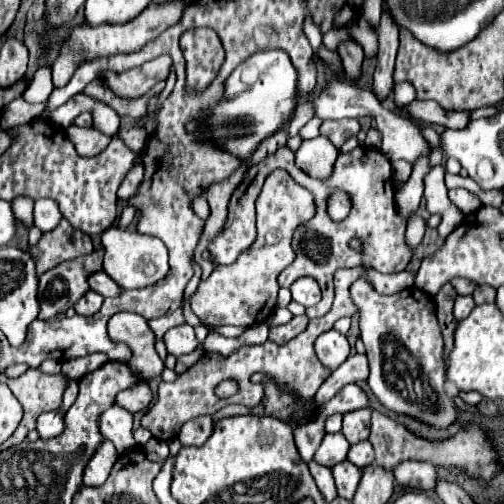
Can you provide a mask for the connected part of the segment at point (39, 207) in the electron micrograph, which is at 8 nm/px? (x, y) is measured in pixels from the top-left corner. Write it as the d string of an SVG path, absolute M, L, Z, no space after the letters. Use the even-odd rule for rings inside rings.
M35 200L35 226L43 232L49 232L53 230L59 220L61 220L61 210L57 208L57 202L55 200Z

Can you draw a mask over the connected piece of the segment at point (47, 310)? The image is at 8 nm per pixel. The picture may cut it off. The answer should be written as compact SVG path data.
M97 248L87 256L67 260L63 264L59 264L57 268L53 268L53 270L45 272L43 276L39 276L39 294L37 294L39 304L41 304L39 318L49 320L49 318L63 316L63 314L68 318L73 317L76 312L74 307L71 306L81 296L85 296L85 292L89 292L89 276L91 276L91 272L101 272L101 270L103 270L103 248Z

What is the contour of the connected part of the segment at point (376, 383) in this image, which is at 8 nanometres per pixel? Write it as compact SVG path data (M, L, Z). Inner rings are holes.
M367 278L355 280L349 296L359 312L361 340L371 366L367 382L379 402L395 414L407 414L437 428L451 424L455 420L455 404L443 390L443 338L431 298L421 290L417 294L415 288L385 296L379 294Z

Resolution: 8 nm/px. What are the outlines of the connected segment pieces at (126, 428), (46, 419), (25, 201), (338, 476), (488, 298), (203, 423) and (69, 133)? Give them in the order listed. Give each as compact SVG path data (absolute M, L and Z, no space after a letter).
M111 406L99 418L99 430L107 440L113 440L117 454L123 456L129 448L135 448L133 440L133 414L121 406Z
M43 412L37 418L37 428L41 438L55 438L63 432L63 414L59 412Z
M17 196L17 200L13 200L11 204L13 204L15 218L25 222L31 228L33 226L33 200L29 200L29 196Z
M349 460L335 464L331 470L333 470L333 478L335 478L335 486L337 486L339 496L345 500L351 500L355 496L357 486L359 486L361 470L355 464L351 464Z
M477 286L473 292L473 300L475 300L475 304L495 302L495 288L493 286Z
M197 416L181 428L177 438L181 440L183 446L203 446L213 432L213 424L215 422L211 416Z
M75 124L65 128L65 136L67 136L67 140L73 142L75 150L81 156L95 156L101 150L105 150L105 146L111 142L111 138L105 136L103 132L89 128L89 126L81 128L81 126L75 126Z

